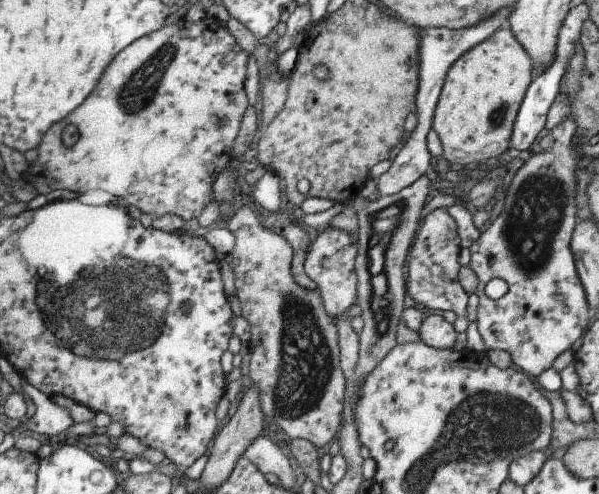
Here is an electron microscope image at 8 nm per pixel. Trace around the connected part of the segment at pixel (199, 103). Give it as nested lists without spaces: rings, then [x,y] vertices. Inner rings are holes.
[[[182,18],[170,26],[159,28],[138,38],[138,40],[133,40],[126,48],[122,48],[122,52],[118,52],[118,56],[114,56],[114,64],[110,64],[110,68],[106,68],[106,76],[102,76],[102,80],[98,82],[98,88],[94,88],[94,92],[90,92],[90,100],[86,100],[86,104],[80,104],[78,108],[74,108],[74,112],[70,112],[70,116],[66,116],[66,120],[60,120],[54,128],[50,128],[50,132],[44,136],[42,144],[38,146],[38,152],[40,152],[38,160],[30,166],[32,176],[27,176],[27,178],[34,178],[34,184],[40,194],[48,194],[58,188],[72,190],[72,192],[86,192],[86,190],[100,188],[112,196],[117,196],[118,199],[125,198],[130,206],[138,208],[141,213],[148,214],[152,220],[167,214],[178,215],[184,220],[197,218],[202,209],[213,200],[212,188],[217,174],[229,164],[232,158],[230,153],[232,141],[238,132],[242,114],[247,107],[243,87],[247,58],[248,55],[238,47],[234,37],[222,24],[216,24],[214,20],[201,19],[199,22],[192,23]],[[66,124],[72,124],[78,130],[78,140],[70,148],[66,148],[62,144],[62,128]]]

